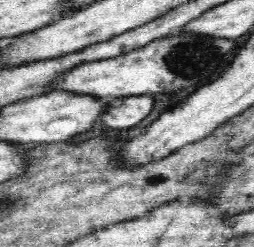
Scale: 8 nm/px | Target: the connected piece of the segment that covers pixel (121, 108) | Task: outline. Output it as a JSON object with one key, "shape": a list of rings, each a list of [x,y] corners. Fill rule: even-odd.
{"shape":[[[138,95],[138,97],[126,97],[126,99],[113,99],[106,106],[104,115],[100,115],[100,121],[112,129],[130,133],[134,129],[128,129],[128,127],[138,125],[152,113],[154,99],[152,95]]]}

